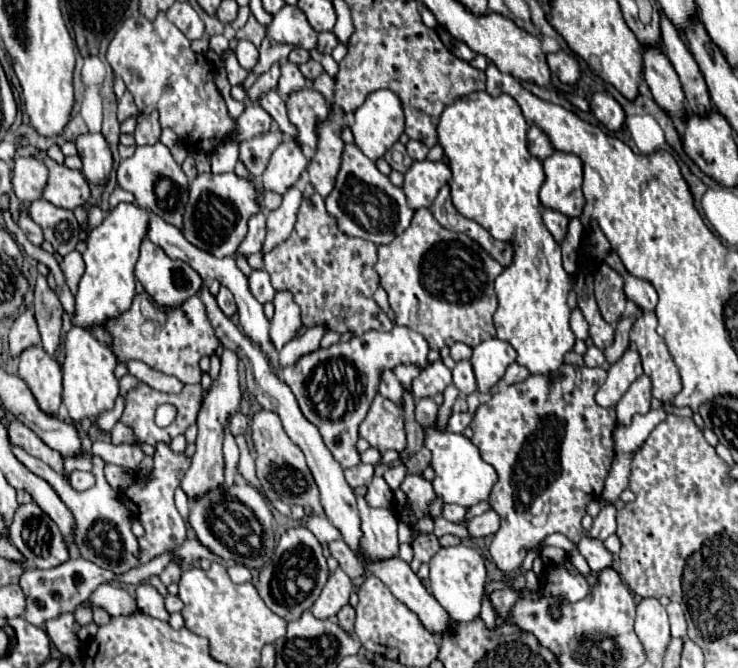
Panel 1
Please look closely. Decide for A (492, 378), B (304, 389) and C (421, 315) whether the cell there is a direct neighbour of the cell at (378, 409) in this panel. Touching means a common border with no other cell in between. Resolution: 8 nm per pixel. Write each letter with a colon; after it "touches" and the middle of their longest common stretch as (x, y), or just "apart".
A: apart
B: touches (365, 415)
C: apart

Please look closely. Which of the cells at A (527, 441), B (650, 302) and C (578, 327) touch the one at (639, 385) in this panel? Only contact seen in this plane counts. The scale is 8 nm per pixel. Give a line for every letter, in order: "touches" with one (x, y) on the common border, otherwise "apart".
A: touches (616, 415)
B: apart
C: apart

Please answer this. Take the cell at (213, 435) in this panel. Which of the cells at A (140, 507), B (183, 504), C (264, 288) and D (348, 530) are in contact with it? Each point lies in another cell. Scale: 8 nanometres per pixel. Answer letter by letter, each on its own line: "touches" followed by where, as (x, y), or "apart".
A: touches (185, 471)
B: touches (185, 493)
C: apart
D: touches (235, 354)

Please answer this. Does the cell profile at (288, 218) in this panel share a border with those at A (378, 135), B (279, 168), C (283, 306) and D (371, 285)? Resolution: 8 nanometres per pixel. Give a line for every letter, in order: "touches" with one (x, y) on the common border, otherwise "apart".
A: apart
B: touches (288, 188)
C: apart
D: touches (291, 229)

